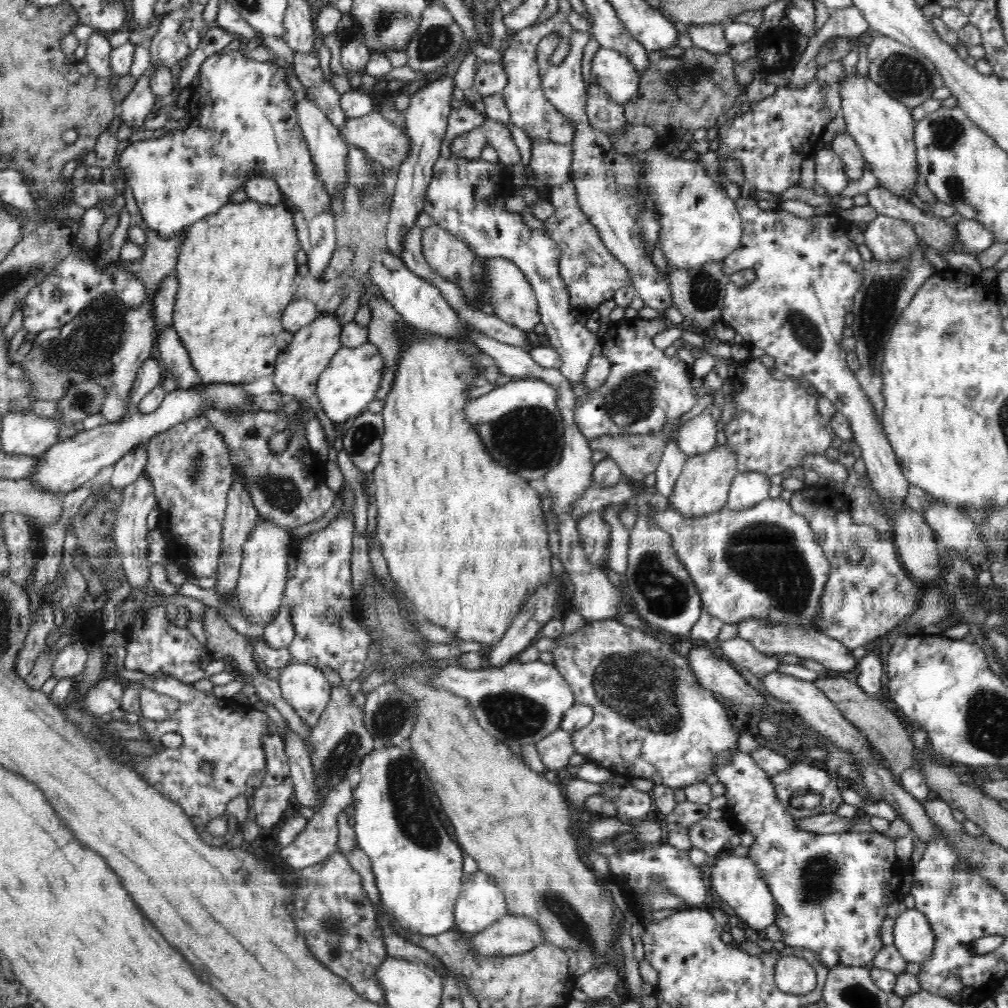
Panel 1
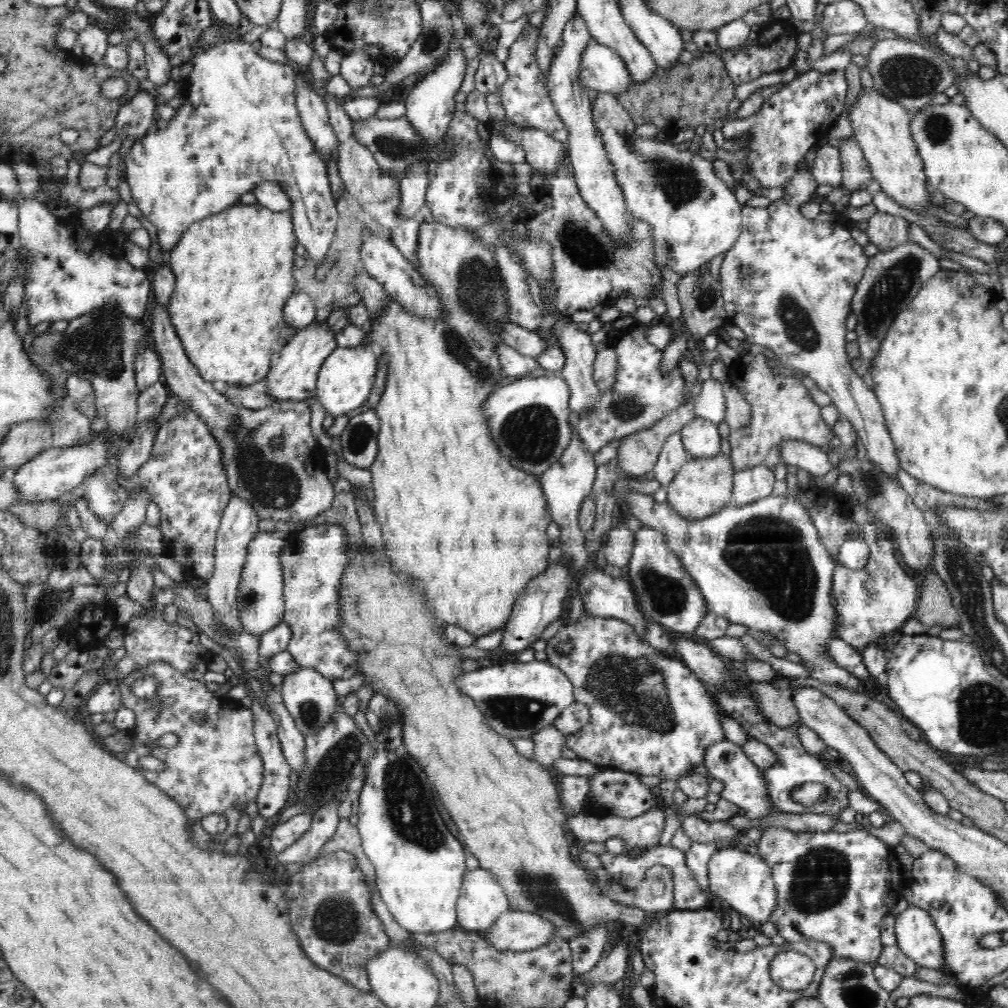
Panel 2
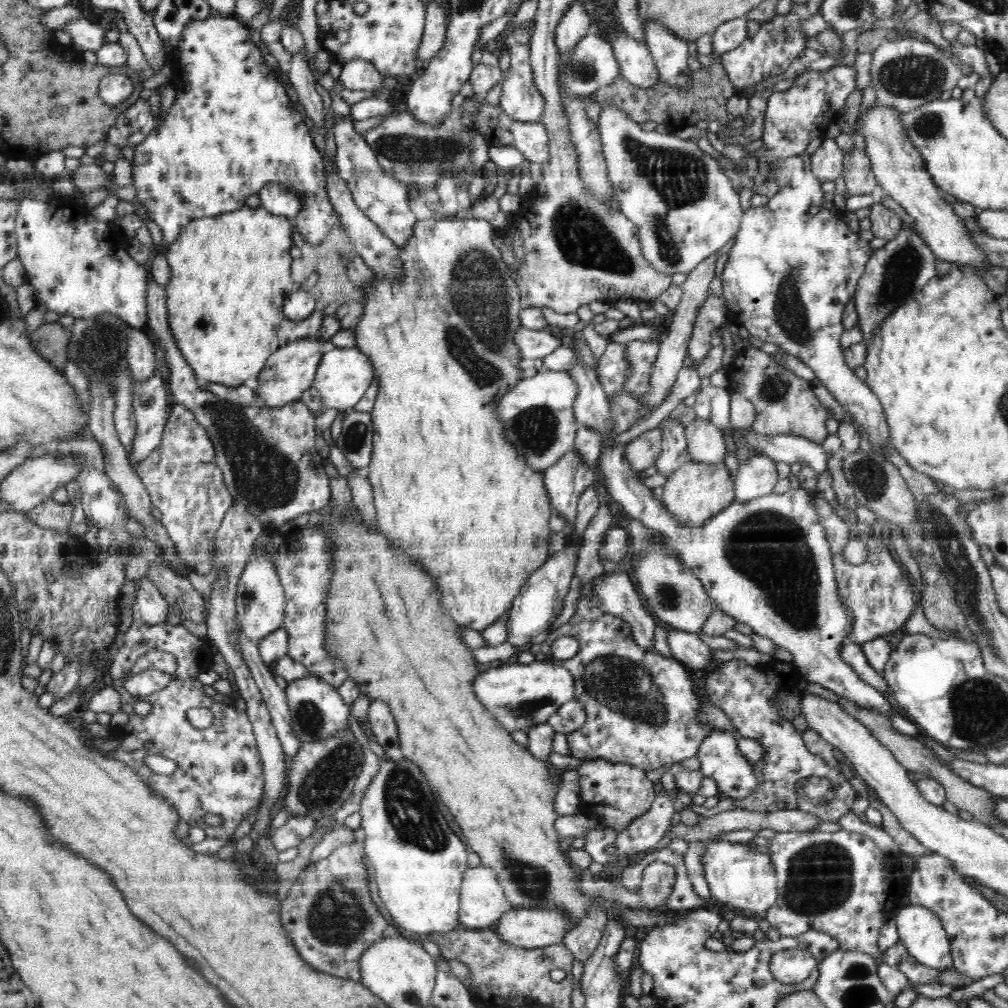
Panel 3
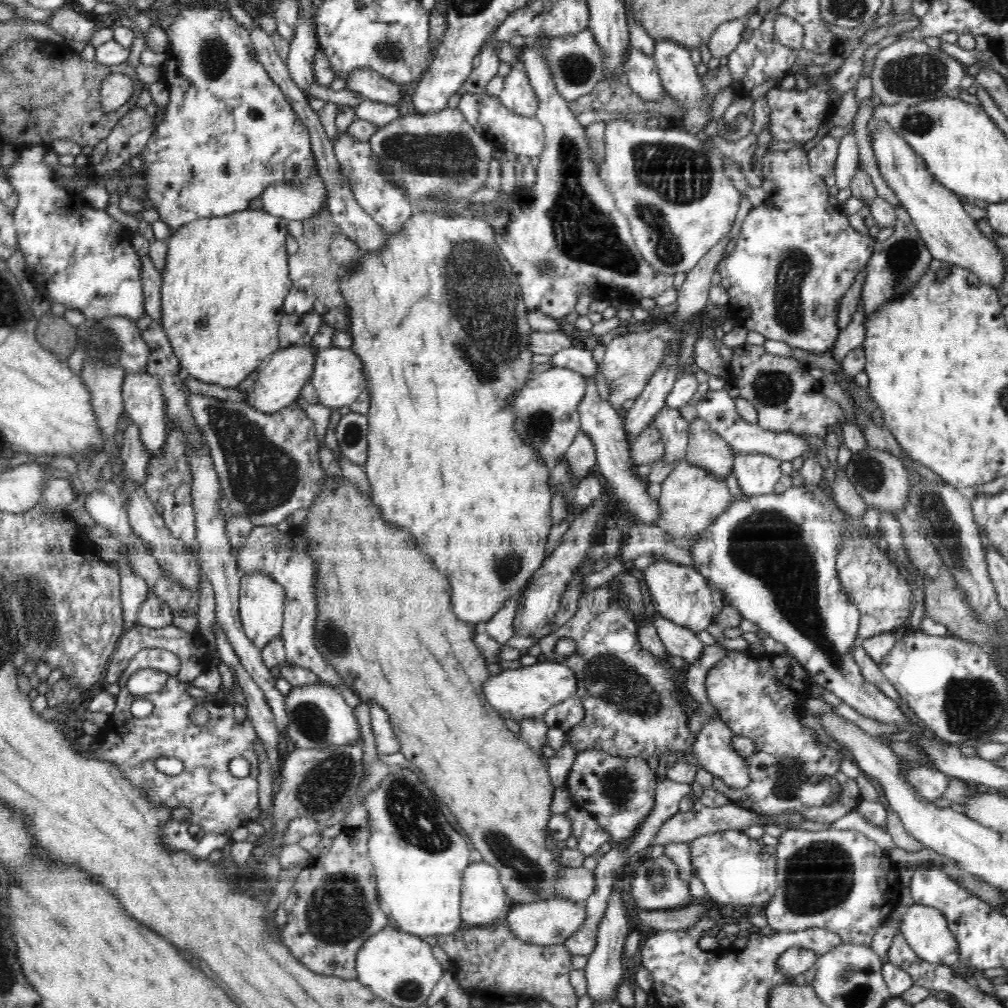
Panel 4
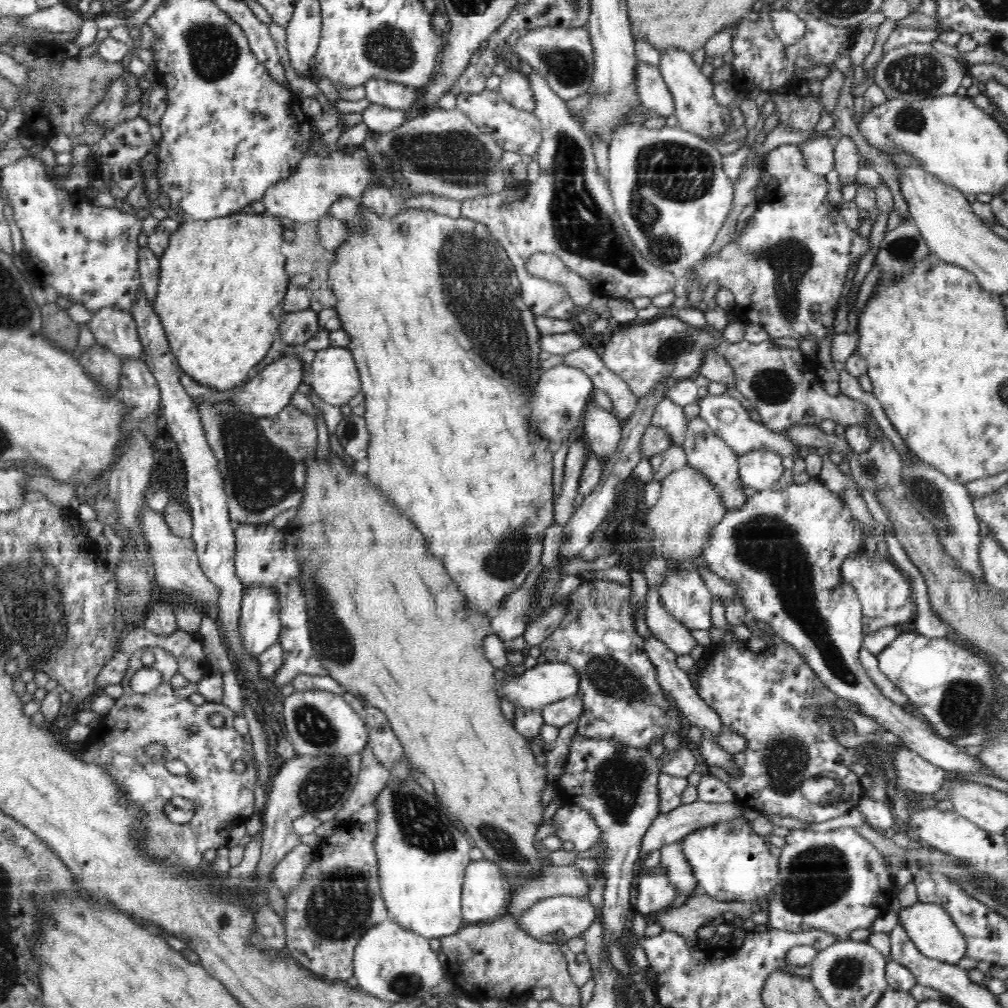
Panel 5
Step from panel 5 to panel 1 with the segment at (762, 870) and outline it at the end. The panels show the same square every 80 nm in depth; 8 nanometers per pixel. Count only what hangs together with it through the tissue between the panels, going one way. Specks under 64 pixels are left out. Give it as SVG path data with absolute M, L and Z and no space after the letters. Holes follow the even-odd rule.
M727 849L710 862L706 876L722 901L732 907L736 916L742 919L743 927L749 927L763 935L766 928L775 924L777 907L770 888L762 880L761 870L747 856L731 855Z

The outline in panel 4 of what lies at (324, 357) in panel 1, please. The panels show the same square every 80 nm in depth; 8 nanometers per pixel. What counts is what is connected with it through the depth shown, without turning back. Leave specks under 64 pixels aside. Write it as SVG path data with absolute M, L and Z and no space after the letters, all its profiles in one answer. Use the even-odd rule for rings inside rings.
M290 345L274 351L258 370L258 378L253 386L244 391L244 401L264 414L274 414L286 409L300 397L304 384L310 382L314 372L314 362L318 349L311 345Z

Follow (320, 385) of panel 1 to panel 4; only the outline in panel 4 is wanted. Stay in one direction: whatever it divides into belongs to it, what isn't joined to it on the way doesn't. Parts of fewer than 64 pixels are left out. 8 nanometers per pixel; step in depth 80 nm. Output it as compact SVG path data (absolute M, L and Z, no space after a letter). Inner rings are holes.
M330 346L317 351L314 372L310 376L319 402L333 410L342 406L351 405L358 400L358 396L366 390L366 377L364 377L364 365L354 351L346 348Z

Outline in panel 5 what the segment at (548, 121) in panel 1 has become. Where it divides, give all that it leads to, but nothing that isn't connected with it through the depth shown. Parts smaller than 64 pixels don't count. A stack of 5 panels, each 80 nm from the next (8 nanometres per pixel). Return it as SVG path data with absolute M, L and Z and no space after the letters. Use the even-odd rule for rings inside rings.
M509 70L501 78L498 92L502 98L514 108L526 112L534 112L534 93L529 85L529 79L525 70Z

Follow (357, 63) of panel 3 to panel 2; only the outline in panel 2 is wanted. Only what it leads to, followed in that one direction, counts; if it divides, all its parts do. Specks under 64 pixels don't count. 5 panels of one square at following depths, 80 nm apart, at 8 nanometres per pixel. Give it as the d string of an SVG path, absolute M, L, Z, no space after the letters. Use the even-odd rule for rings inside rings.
M350 51L342 54L340 75L354 89L364 87L374 76L374 58L364 51Z

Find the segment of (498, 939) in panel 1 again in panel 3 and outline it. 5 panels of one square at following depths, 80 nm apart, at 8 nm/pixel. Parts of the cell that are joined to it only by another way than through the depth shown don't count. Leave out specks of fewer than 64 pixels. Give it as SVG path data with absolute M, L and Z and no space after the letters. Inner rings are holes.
M513 908L493 927L506 944L520 948L542 948L563 940L570 917L562 911Z

